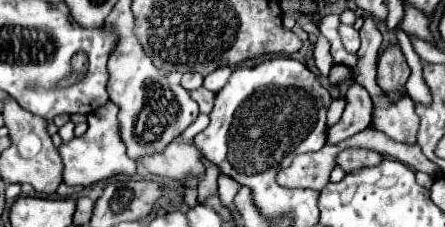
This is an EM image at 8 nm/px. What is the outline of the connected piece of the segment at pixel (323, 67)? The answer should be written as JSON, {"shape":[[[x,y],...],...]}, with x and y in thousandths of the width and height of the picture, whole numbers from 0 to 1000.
{"shape":[[[710,150],[710,167],[715,167],[715,185],[710,185],[710,203],[706,203],[706,273],[710,273],[710,300],[715,300],[715,317],[724,326],[724,335],[737,335],[737,317],[742,317],[742,300],[746,300],[746,247],[742,247],[742,194],[737,194],[737,176],[728,167],[728,159],[719,159],[719,150]]]}

